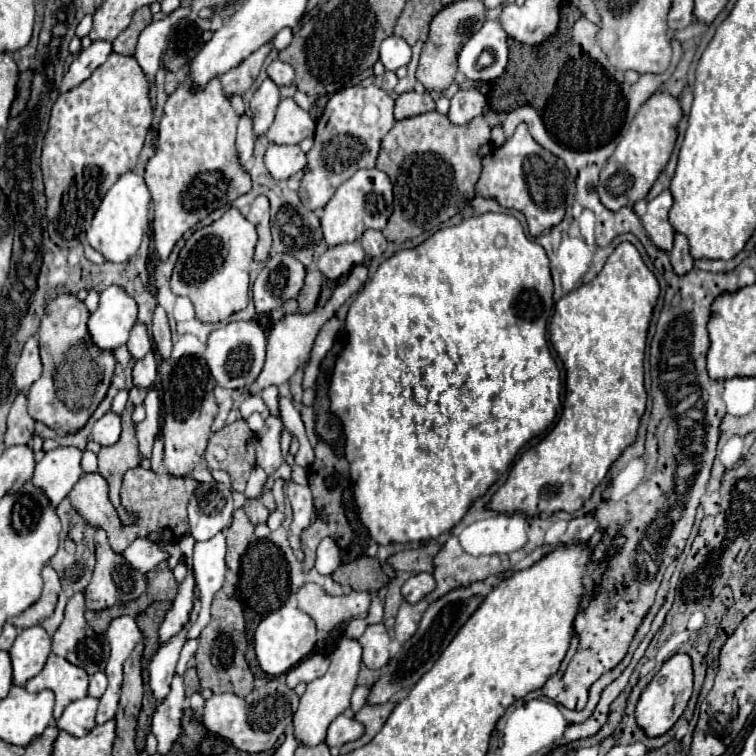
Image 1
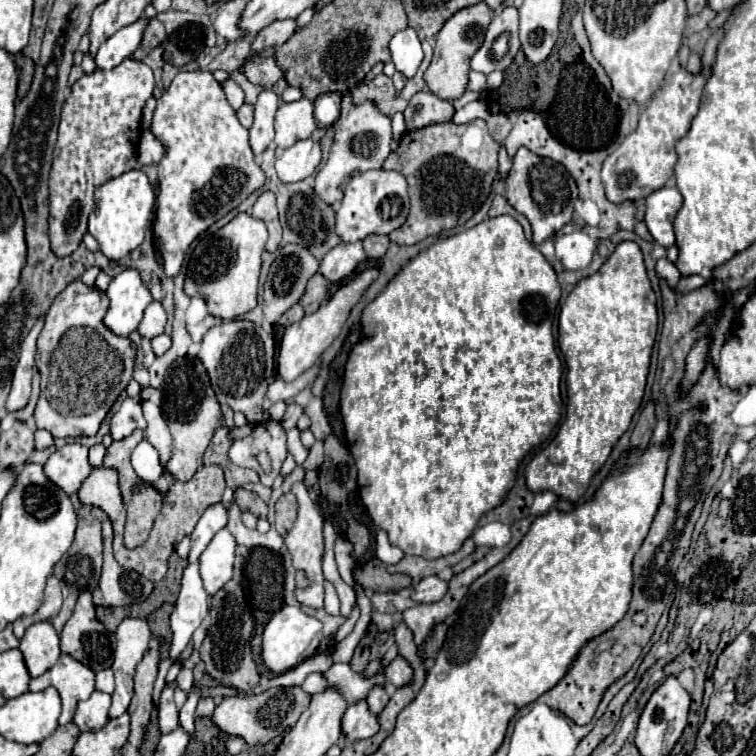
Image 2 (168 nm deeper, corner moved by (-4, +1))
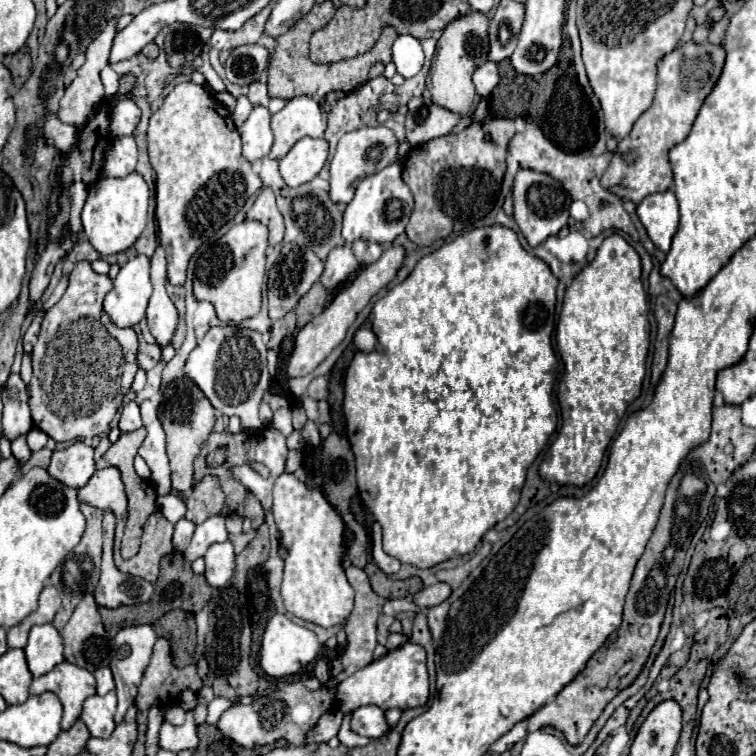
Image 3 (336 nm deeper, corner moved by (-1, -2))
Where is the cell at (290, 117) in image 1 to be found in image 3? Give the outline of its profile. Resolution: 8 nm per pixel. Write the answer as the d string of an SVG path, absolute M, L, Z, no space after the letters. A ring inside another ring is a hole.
M308 95L288 99L284 109L272 115L274 145L270 157L282 159L302 137L322 137L326 125L326 113L316 99Z

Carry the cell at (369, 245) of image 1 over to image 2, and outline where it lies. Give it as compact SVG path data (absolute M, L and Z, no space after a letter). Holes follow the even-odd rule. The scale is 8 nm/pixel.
M379 234L367 236L367 240L363 240L363 248L365 248L365 252L367 252L367 256L371 260L379 260L379 258L383 258L383 254L389 248L389 238L387 236L379 236Z

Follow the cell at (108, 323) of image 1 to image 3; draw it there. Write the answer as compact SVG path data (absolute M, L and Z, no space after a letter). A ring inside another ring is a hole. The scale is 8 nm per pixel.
M138 255L120 269L114 289L104 299L104 311L118 327L134 327L144 319L150 295L150 259Z

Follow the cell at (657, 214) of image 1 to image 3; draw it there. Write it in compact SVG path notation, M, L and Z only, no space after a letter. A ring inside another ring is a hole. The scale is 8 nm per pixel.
M672 191L648 195L638 203L638 217L648 231L648 237L660 251L668 251L672 237L678 231L678 201Z

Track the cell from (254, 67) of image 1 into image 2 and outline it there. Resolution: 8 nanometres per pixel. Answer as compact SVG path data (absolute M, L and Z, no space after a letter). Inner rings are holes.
M277 20L275 24L271 24L271 28L265 28L263 32L259 32L259 36L251 42L249 58L261 56L263 50L287 42L293 32L295 32L295 20Z

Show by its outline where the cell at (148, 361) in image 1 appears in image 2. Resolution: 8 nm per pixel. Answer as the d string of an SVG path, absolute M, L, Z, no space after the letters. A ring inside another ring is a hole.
M159 334L151 340L151 346L153 346L155 356L163 356L171 348L171 338L167 334Z

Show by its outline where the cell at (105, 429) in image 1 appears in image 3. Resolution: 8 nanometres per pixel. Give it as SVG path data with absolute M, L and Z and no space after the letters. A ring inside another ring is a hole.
M128 401L122 407L122 415L120 415L120 431L122 433L130 433L142 427L142 419L140 419L140 407L136 401Z

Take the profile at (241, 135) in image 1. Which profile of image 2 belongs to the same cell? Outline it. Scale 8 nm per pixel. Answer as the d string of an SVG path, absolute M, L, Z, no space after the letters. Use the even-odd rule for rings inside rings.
M243 104L243 106L237 110L237 118L239 118L239 122L241 122L245 128L251 128L251 126L253 126L253 106Z

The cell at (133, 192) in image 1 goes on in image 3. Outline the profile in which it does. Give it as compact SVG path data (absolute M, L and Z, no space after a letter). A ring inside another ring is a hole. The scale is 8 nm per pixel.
M130 173L122 179L100 179L88 193L82 225L84 235L100 255L112 255L126 251L144 231L148 213L148 185L138 173Z

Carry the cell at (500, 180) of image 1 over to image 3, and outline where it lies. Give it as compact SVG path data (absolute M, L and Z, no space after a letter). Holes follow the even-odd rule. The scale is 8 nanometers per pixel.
M520 169L514 181L514 221L518 223L522 235L530 247L544 243L550 235L556 235L570 217L570 195L564 191L562 183L550 175L536 173L530 169Z

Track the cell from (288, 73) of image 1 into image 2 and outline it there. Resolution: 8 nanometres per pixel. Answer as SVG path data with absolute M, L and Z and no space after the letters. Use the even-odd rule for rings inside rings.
M257 56L253 60L247 60L241 70L245 72L245 76L255 82L261 84L263 88L271 88L277 80L283 78L283 70L279 68L279 64L275 62L275 58L263 58Z

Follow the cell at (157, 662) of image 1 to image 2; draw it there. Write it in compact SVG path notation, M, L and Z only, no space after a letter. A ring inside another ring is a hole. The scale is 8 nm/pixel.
M167 682L163 692L161 692L161 698L159 698L159 728L161 728L163 734L175 730L177 724L179 724L175 700L173 700L175 688L177 688L175 682Z

